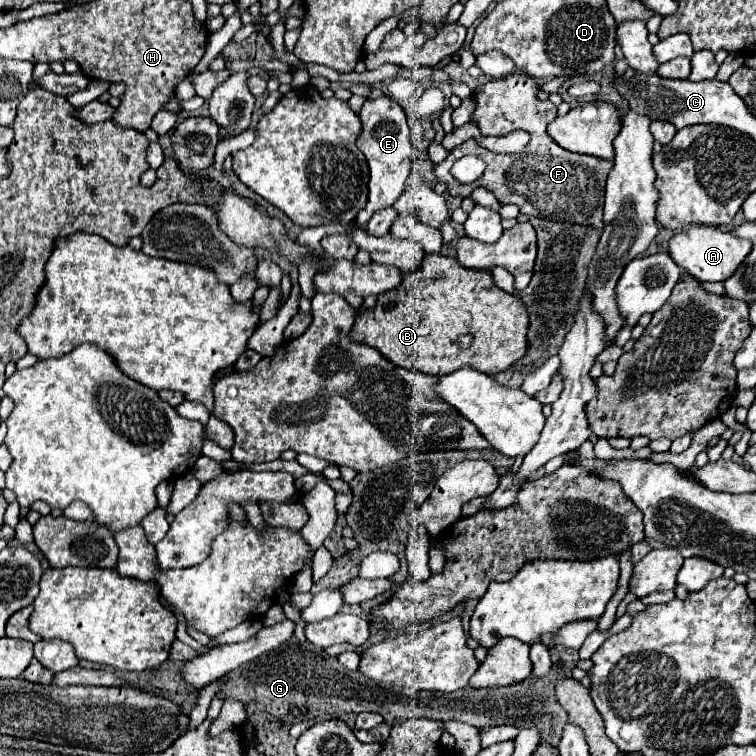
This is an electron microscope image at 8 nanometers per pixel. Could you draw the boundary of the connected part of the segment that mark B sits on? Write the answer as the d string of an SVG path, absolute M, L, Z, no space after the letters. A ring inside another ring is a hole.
M426 254L420 270L408 274L402 280L400 288L394 288L378 296L378 304L372 312L364 310L356 316L350 336L356 342L366 342L368 346L380 350L396 366L404 366L408 370L432 376L442 376L466 364L472 364L486 374L500 374L502 370L508 370L528 352L526 332L528 332L526 306L518 296L500 290L494 284L490 270L470 270L460 266L456 258L446 258L442 254ZM464 334L472 334L472 344L468 348L460 348L458 344L458 338Z

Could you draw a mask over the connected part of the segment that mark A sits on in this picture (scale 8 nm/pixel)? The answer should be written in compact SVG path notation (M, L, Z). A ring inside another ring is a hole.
M702 224L688 228L688 232L674 234L670 240L670 248L668 248L672 260L682 270L688 270L688 274L692 274L700 282L724 282L724 280L728 280L738 270L738 266L746 260L750 250L752 250L752 242L738 238L738 236L732 236L730 232L722 232L716 226L702 226Z

